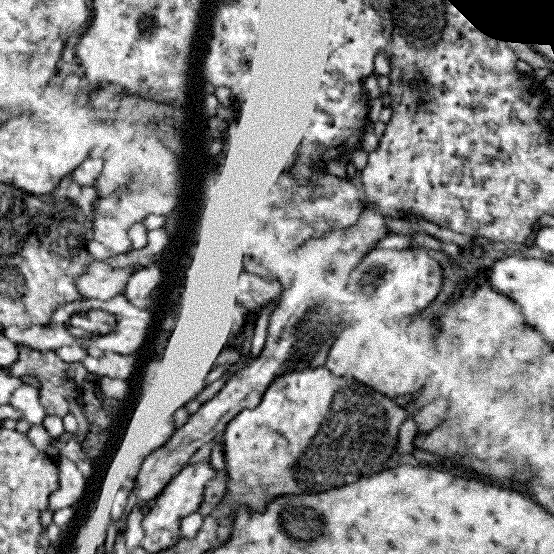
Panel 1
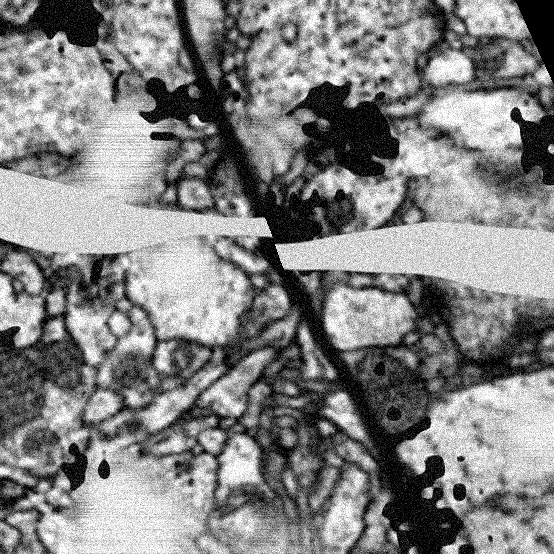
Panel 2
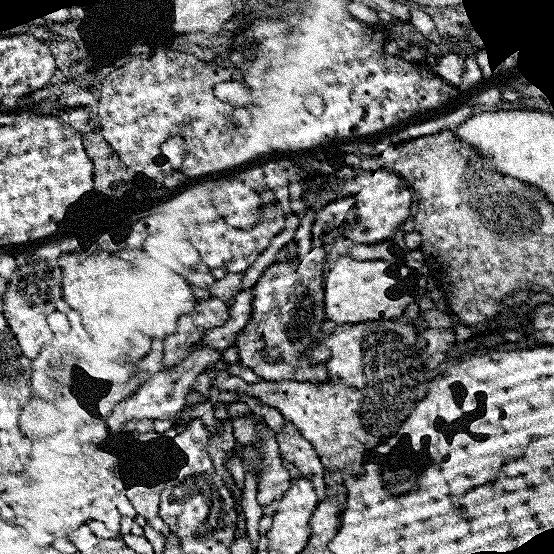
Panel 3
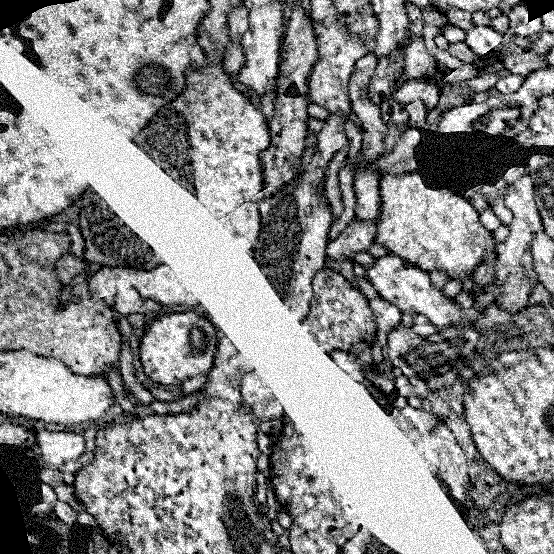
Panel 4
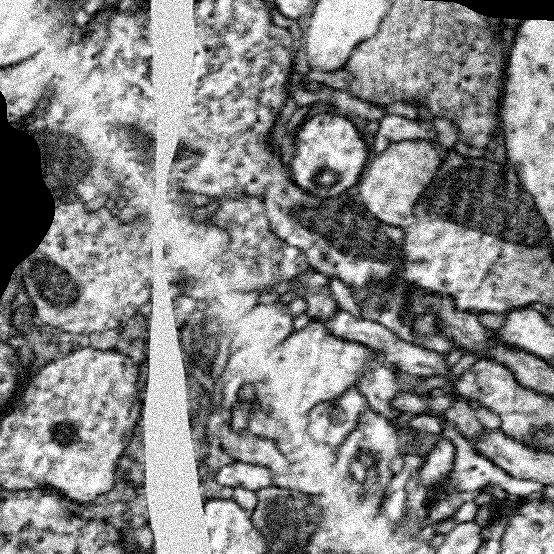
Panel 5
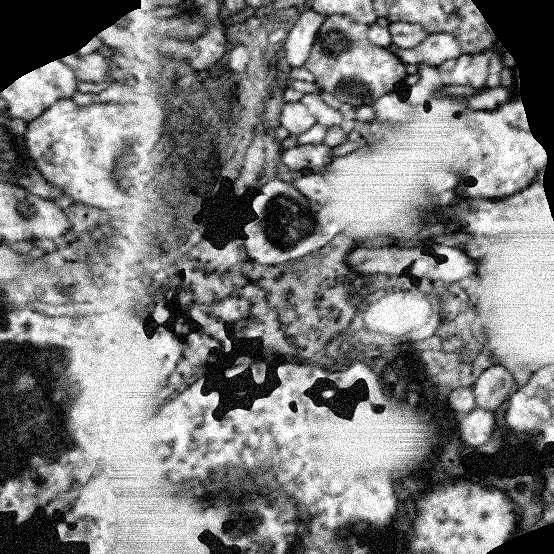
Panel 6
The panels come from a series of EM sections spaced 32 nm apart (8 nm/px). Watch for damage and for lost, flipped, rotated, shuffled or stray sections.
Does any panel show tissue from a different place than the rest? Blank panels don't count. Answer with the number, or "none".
6

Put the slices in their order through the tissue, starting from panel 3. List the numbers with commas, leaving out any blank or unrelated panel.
3, 2, 1, 4, 5

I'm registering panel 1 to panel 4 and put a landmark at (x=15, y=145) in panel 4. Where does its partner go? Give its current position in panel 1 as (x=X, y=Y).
(x=427, y=545)

